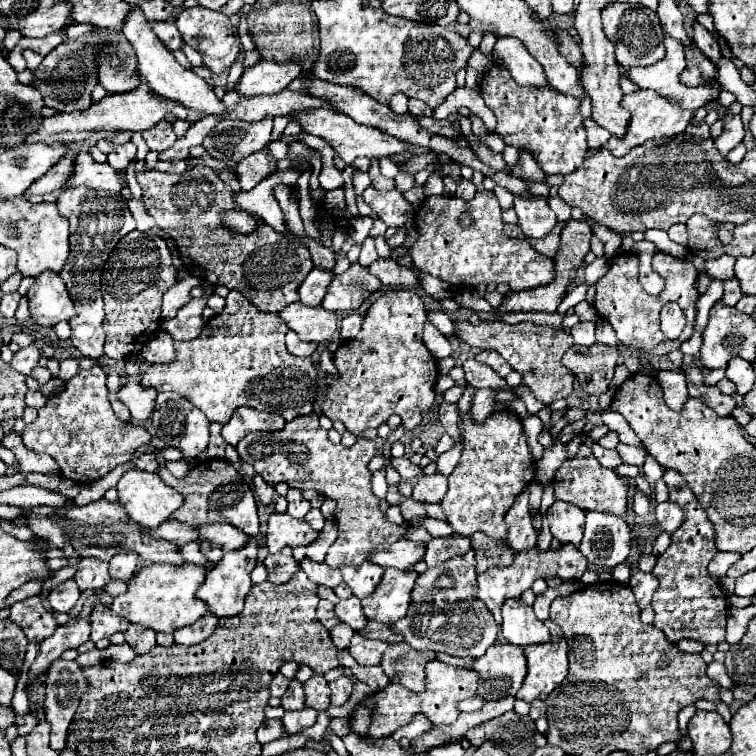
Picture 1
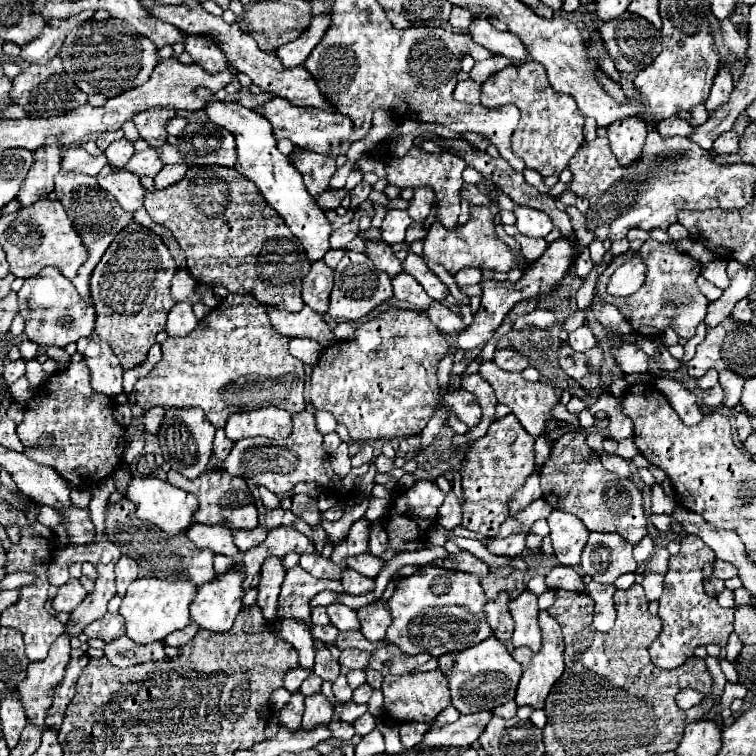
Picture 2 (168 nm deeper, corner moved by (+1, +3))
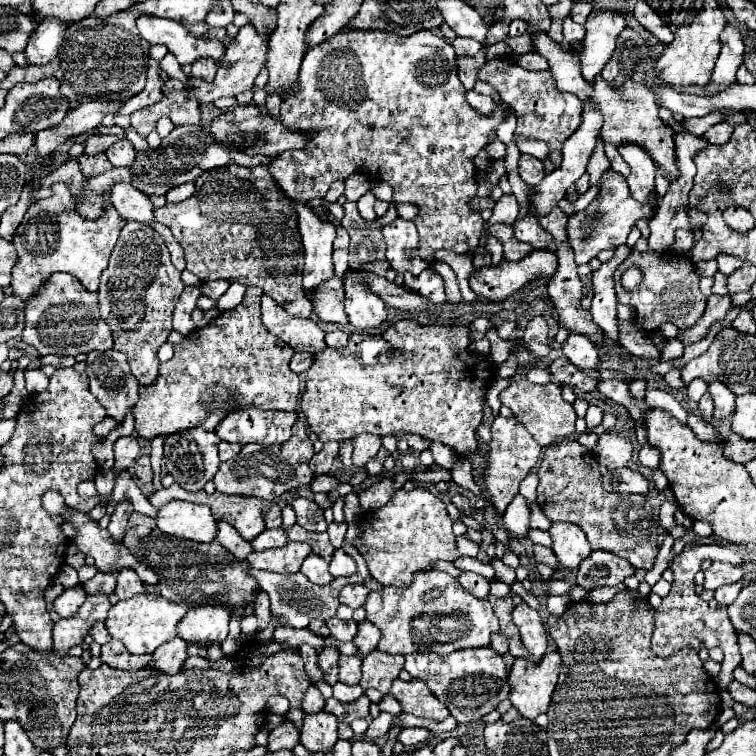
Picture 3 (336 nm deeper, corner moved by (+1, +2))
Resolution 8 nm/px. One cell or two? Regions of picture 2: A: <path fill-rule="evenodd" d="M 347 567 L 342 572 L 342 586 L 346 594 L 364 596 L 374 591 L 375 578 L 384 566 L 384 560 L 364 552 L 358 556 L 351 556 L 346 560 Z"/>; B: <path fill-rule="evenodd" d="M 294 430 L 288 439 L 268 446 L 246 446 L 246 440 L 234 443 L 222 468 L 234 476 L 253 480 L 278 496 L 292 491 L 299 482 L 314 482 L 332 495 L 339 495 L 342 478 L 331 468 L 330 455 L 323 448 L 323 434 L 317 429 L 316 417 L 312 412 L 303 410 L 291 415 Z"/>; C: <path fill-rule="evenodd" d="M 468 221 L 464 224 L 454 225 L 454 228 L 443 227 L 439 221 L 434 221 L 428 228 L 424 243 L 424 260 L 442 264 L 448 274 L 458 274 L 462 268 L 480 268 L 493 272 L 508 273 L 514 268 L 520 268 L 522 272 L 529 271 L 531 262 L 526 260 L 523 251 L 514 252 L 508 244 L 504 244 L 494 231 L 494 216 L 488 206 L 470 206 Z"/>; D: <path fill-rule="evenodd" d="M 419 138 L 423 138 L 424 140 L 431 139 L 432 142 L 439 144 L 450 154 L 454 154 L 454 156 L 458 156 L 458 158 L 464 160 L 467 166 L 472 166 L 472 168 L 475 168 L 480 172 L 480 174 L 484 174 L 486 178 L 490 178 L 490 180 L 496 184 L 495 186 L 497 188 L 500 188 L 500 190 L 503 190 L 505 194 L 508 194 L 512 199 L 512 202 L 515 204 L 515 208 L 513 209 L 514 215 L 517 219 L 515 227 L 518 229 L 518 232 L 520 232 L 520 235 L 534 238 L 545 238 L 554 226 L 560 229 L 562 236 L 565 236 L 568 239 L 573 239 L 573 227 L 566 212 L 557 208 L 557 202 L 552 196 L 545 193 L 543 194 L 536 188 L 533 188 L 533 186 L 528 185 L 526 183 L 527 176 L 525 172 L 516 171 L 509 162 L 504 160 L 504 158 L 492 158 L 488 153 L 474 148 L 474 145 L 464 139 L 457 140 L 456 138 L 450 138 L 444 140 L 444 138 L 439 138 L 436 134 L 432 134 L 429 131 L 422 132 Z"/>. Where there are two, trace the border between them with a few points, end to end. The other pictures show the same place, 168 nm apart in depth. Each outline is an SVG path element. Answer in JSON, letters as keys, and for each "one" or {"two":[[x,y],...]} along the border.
{"A":{"two":[[347,567],[352,567],[363,575],[374,579]]},"B":"one","C":"one","D":{"two":[[515,205],[528,205],[543,211],[550,218],[553,225]]}}

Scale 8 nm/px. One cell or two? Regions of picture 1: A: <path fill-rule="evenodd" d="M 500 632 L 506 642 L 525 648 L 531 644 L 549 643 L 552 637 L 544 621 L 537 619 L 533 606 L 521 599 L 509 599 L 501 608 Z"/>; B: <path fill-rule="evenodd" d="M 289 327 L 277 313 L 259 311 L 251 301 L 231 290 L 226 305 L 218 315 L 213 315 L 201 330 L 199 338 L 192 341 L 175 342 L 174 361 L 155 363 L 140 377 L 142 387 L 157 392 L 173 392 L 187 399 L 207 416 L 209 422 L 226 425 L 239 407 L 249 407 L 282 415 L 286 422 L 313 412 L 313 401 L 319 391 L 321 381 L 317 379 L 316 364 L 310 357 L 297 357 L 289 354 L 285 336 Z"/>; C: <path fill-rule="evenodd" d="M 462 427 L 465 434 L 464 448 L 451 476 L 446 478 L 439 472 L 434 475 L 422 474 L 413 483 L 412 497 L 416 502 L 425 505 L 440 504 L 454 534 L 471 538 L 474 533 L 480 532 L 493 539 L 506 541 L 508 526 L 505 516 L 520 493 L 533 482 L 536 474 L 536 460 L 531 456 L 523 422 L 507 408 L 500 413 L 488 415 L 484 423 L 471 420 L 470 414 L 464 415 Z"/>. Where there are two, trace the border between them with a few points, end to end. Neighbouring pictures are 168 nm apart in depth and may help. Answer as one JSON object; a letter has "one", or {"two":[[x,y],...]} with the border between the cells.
{"A":"one","B":"one","C":{"two":[[448,478],[447,489],[440,500],[440,504]]}}

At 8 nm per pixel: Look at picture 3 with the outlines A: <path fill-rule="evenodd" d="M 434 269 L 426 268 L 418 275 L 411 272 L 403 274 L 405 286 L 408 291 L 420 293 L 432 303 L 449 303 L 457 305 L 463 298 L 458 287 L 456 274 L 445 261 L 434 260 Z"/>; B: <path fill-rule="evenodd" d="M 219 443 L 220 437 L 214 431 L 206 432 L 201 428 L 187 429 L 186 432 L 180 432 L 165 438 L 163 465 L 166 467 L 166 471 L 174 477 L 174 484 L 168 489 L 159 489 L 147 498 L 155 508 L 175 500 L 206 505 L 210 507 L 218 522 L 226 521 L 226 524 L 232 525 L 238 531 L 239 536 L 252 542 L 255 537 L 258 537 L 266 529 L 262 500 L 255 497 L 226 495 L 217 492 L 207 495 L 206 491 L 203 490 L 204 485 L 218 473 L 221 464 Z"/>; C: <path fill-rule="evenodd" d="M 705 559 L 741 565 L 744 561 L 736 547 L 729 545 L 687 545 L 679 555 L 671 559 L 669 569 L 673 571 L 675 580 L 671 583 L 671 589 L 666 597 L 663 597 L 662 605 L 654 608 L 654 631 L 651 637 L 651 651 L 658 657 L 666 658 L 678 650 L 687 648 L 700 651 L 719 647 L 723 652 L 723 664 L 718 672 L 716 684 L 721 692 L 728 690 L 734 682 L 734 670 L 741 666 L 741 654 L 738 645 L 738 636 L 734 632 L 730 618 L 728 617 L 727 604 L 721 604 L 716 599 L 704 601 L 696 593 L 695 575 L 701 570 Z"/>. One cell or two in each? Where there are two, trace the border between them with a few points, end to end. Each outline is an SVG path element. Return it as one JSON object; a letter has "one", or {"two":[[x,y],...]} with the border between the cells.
{"A":{"two":[[434,269],[443,281],[447,301]]},"B":{"two":[[174,482],[189,491],[202,490]]},"C":"one"}

